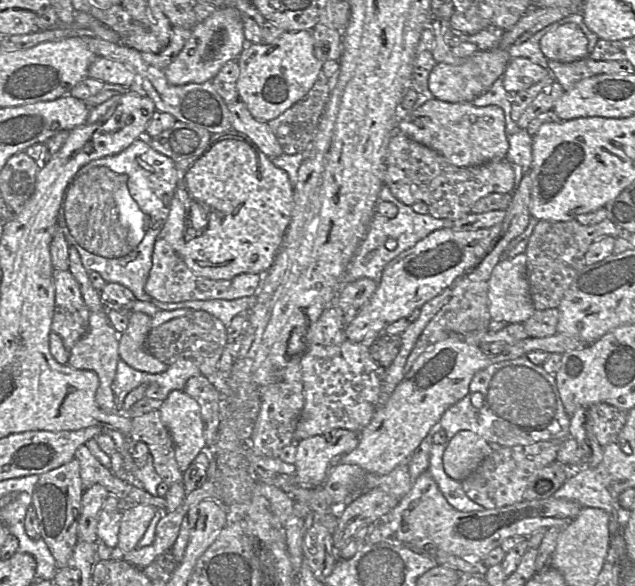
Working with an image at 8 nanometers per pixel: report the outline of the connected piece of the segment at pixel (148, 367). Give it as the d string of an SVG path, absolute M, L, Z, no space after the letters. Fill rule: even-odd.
M130 312L127 329L119 334L119 357L130 367L148 373L161 373L168 369L168 365L150 355L144 348L144 342L151 331L151 316L142 312Z

